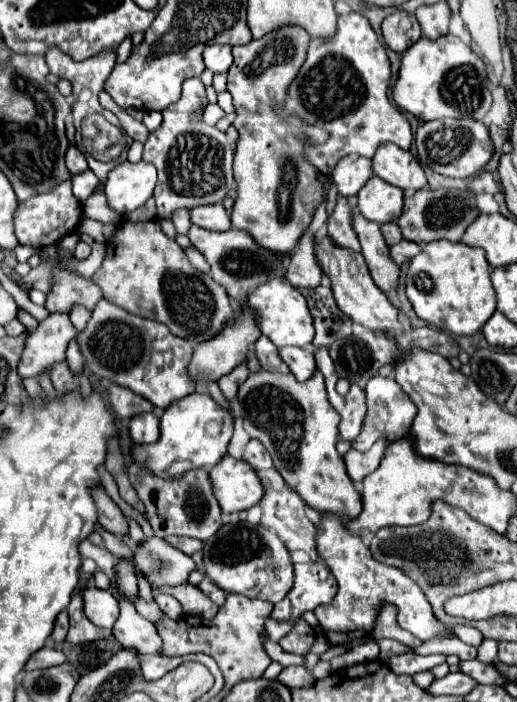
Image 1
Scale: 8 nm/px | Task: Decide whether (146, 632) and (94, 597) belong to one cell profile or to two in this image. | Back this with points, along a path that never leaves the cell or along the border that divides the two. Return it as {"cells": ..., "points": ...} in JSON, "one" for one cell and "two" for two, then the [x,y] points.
{"cells":"two","points":[[111,590],[112,594],[119,600],[120,605],[119,618],[118,620],[116,620],[114,627],[111,629]]}

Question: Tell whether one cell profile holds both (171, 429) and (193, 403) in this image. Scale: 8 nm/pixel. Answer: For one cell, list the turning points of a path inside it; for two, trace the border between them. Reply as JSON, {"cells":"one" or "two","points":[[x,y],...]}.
{"cells":"one","points":[[185,417]]}

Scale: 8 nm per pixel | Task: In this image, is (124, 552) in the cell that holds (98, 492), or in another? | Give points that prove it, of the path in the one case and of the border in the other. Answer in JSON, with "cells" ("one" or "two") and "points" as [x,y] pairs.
{"cells":"two","points":[[97,521],[109,533],[112,533],[113,535],[120,537]]}

